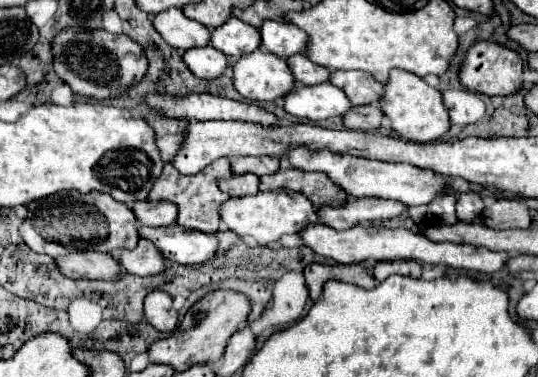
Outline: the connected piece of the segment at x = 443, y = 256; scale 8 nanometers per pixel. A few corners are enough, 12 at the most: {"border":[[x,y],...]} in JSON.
{"border":[[311,222],[303,244],[339,264],[417,260],[497,272],[509,254],[405,228]]}

